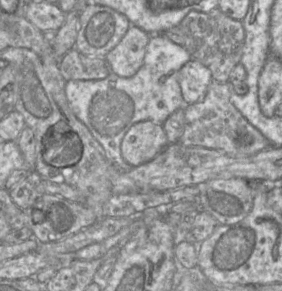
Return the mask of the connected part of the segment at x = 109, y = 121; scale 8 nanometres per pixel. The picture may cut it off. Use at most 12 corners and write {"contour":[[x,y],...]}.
{"contour":[[151,35],[132,77],[66,81],[70,109],[120,171],[133,124],[185,108],[189,52]]}

